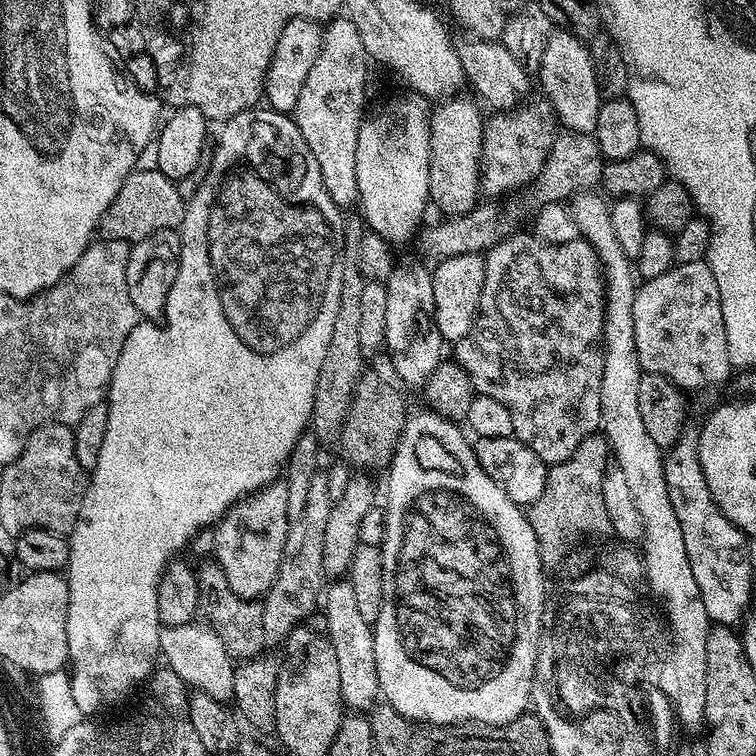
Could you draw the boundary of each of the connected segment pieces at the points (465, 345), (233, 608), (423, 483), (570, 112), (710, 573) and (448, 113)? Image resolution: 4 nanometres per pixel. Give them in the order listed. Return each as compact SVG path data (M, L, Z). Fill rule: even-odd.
M516 231L486 252L484 256L484 281L482 282L480 305L476 308L476 321L474 322L474 326L470 326L470 330L461 340L455 341L454 348L456 348L456 353L454 353L454 359L456 363L462 366L462 370L466 370L472 387L476 389L479 395L494 398L496 401L502 402L502 406L506 406L506 410L510 410L510 418L514 418L514 435L516 439L522 441L526 446L530 446L530 450L534 450L534 454L538 454L538 458L542 458L544 464L551 466L569 460L580 449L580 443L587 436L597 435L598 429L600 428L600 391L602 390L602 366L604 365L604 270L600 267L600 259L594 250L594 246L590 242L586 242L583 238L577 238L570 242L562 242L561 244L551 244L545 240L539 240L531 231L526 231Z
M215 562L201 564L204 565L199 565L198 568L200 606L203 619L208 627L218 634L220 641L226 646L228 655L237 661L243 662L261 655L268 644L266 626L264 625L263 603L247 600L238 594L234 594L234 590L230 590L230 586L226 582L226 574L219 564Z
M431 410L423 411L413 411L409 415L408 420L404 423L402 438L398 442L396 452L392 456L392 462L386 469L386 475L388 475L388 513L384 516L384 544L382 543L384 597L382 598L382 606L380 607L379 614L376 616L372 630L372 637L374 638L374 662L378 666L380 691L383 699L391 704L394 710L398 710L398 714L402 714L407 720L419 720L426 724L467 724L469 722L474 724L509 724L529 711L528 695L531 697L534 692L536 659L541 649L542 629L546 624L546 615L544 616L544 571L546 571L546 565L540 558L540 543L530 526L525 509L521 505L514 503L506 494L506 490L502 490L502 486L498 486L498 482L494 482L494 478L490 478L490 474L478 462L475 447L470 443L470 440L468 444L467 438L464 437L465 429L455 420L447 420L444 416L440 416Z
M553 30L546 42L546 51L542 54L538 79L544 87L543 95L556 113L557 121L567 131L595 133L602 97L585 41L567 30Z
M685 430L676 440L671 448L667 449L664 457L664 473L666 474L666 490L670 494L670 506L674 506L674 514L678 518L678 526L682 526L682 539L686 541L686 554L690 558L690 570L694 570L694 579L698 581L698 594L702 594L702 603L706 605L706 614L712 619L713 624L727 624L736 626L741 623L748 615L748 609L753 607L752 600L752 576L754 569L750 566L750 558L748 557L749 541L743 532L730 523L726 518L726 514L722 514L722 510L714 502L714 498L710 494L710 486L706 486L706 474L702 474L702 462L698 458L698 446L700 445L700 437L695 431Z
M457 94L441 99L431 109L428 117L430 122L428 194L431 203L435 207L437 204L444 211L445 217L466 214L475 208L482 196L482 157L486 116L485 113L480 113L481 105L471 95L468 95L469 97L464 95Z

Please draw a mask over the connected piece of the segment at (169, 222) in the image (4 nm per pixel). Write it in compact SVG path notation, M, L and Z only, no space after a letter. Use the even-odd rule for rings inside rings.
M155 167L143 168L133 170L126 182L122 182L122 190L114 194L114 202L110 202L100 219L99 231L109 240L135 242L163 228L179 229L184 222L186 202L177 181L166 178Z

